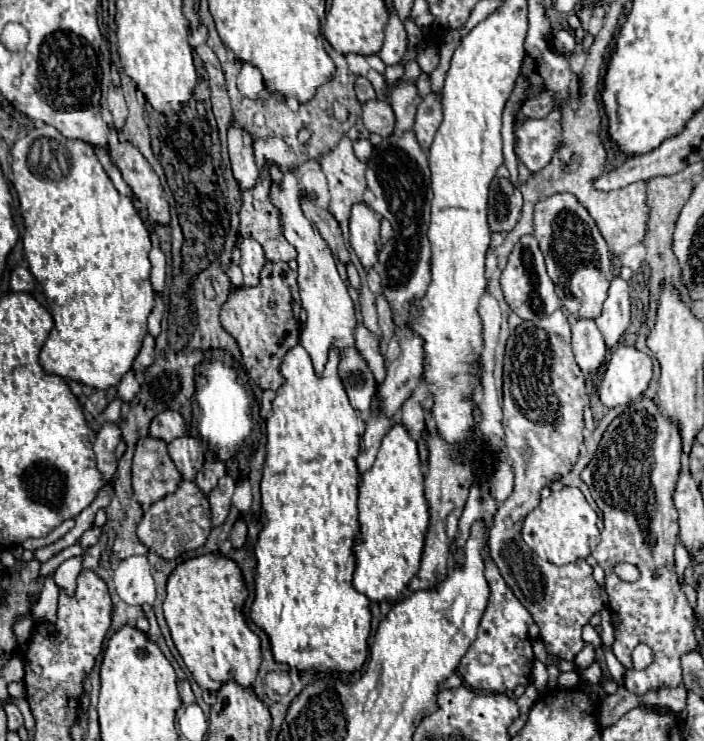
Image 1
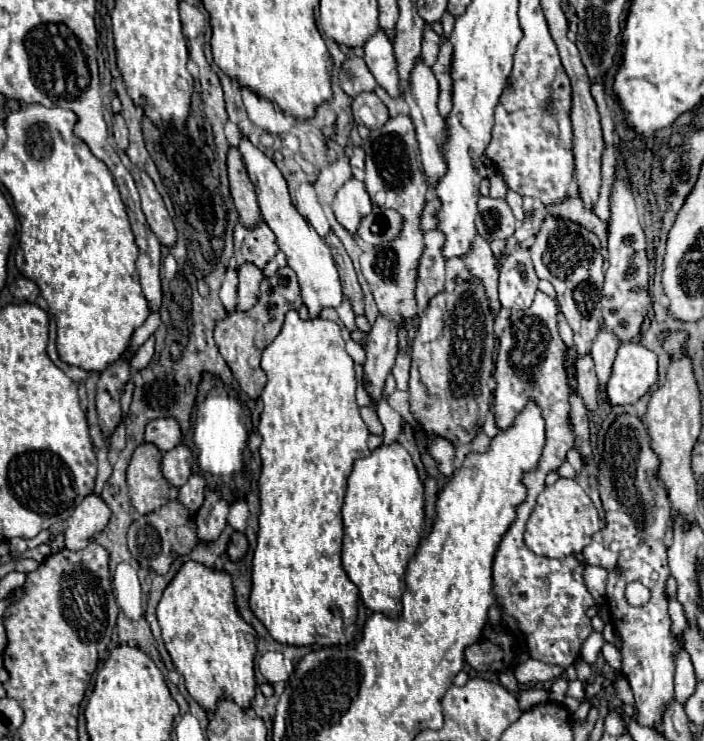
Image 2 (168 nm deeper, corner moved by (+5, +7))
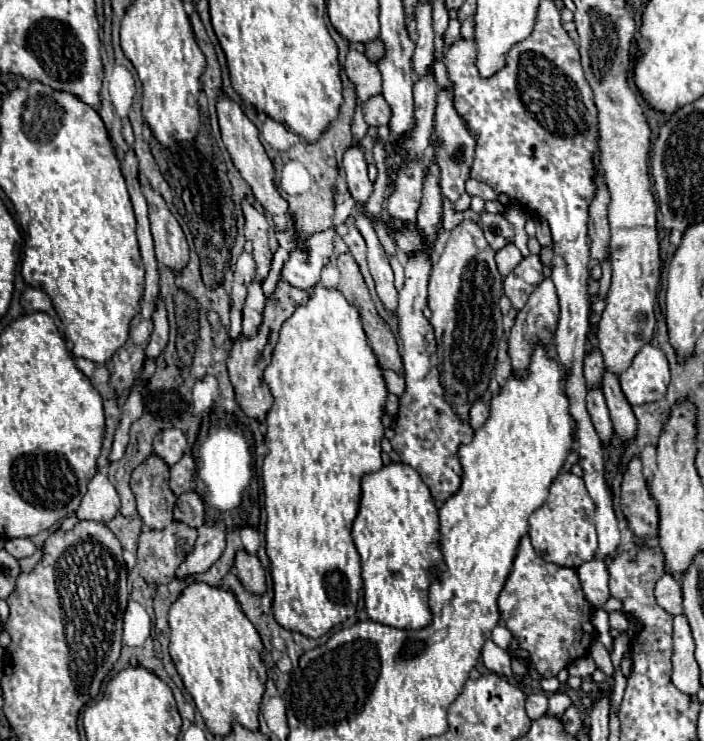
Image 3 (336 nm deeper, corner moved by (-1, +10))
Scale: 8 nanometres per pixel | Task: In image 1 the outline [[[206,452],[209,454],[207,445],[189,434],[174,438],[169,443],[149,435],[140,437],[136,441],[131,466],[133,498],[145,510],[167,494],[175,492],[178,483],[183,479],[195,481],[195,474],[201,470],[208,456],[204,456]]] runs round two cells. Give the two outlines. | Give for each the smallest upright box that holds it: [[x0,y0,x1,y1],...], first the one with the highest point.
[[168,434,209,481],[131,435,182,510]]

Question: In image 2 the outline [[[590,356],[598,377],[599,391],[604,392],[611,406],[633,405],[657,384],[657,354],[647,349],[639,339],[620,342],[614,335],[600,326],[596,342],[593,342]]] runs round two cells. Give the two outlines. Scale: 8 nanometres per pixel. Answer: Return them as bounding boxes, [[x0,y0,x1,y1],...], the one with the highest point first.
[[590,326,620,392],[604,339,658,405]]

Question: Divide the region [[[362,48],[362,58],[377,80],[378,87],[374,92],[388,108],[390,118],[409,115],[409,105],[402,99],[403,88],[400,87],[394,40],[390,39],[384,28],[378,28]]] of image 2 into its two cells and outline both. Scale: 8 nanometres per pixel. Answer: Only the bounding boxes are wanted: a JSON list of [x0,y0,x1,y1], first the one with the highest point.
[[362,28,402,99],[374,85,409,119]]

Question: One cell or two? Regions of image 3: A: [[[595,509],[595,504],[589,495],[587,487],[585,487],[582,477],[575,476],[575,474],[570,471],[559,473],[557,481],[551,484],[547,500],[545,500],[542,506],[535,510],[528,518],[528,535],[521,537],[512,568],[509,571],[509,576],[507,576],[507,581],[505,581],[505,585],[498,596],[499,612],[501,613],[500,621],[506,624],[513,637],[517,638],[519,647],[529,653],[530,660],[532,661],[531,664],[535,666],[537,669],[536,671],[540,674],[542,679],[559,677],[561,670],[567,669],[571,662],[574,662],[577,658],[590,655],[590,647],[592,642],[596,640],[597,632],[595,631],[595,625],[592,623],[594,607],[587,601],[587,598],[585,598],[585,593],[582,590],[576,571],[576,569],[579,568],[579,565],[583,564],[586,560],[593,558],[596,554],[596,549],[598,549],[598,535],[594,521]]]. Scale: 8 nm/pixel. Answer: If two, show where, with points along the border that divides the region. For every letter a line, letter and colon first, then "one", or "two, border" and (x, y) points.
A: two, border (529, 535), (530, 544), (546, 561), (570, 566), (575, 569)

